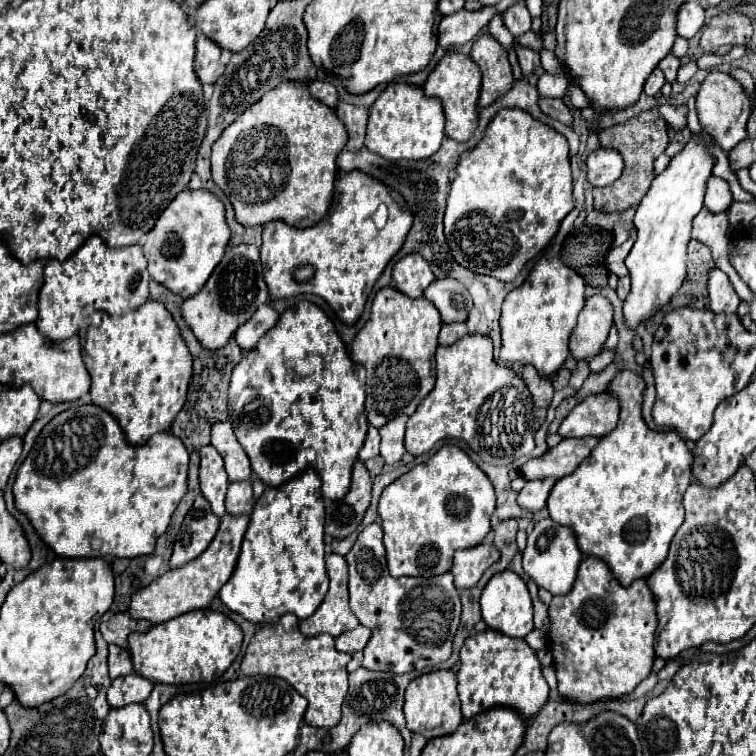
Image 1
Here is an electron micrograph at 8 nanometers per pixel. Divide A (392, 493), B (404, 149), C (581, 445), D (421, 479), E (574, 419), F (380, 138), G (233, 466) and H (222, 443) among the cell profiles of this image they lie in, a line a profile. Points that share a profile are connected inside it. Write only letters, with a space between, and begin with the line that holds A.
A D
B F
C
E
G H

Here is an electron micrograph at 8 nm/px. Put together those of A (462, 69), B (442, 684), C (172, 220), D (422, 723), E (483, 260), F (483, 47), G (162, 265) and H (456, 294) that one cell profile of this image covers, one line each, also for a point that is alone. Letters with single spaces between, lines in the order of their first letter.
A
B D
C G
E
F
H

